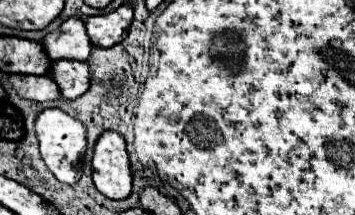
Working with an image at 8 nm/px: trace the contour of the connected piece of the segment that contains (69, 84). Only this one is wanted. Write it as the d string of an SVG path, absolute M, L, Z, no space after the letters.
M59 61L51 69L53 81L59 85L65 99L81 97L91 85L91 71L85 61Z

